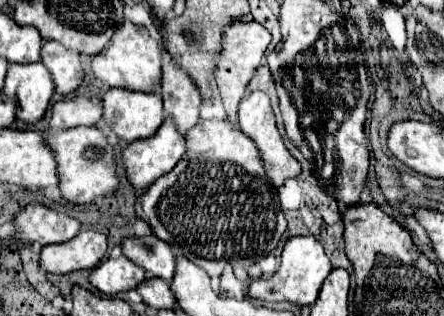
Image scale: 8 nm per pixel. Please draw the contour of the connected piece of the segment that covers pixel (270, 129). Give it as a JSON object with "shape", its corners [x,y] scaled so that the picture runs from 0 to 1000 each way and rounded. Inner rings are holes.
{"shape":[[[570,288],[570,294],[561,294],[556,307],[543,313],[543,326],[538,326],[538,408],[561,440],[570,440],[574,465],[583,472],[597,547],[615,573],[619,592],[628,592],[646,560],[669,560],[678,547],[673,509],[646,478],[646,465],[642,465],[642,453],[628,427],[628,408],[624,408],[624,389],[619,389],[619,358],[610,345],[606,307],[592,288]]]}

